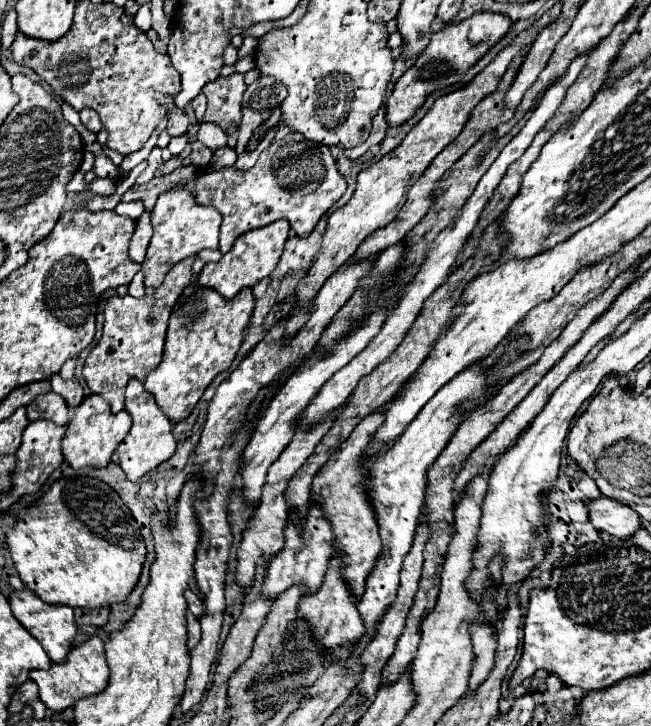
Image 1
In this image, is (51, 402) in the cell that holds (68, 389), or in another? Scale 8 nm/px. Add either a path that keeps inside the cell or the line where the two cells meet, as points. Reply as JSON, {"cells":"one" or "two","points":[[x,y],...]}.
{"cells":"two","points":[[51,391],[54,391],[56,392],[56,394],[59,394],[66,401],[67,409],[69,410],[69,420]]}

